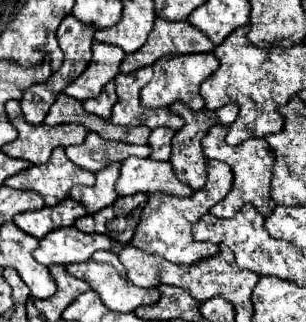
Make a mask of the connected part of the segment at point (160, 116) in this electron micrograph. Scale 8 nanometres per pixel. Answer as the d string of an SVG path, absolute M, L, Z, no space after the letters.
M152 67L138 69L136 73L120 73L116 83L118 103L114 105L110 121L114 125L146 125L148 129L154 127L168 127L178 131L184 125L184 119L174 115L170 109L144 109L140 105L140 89L150 81Z

